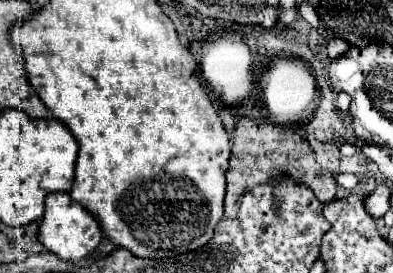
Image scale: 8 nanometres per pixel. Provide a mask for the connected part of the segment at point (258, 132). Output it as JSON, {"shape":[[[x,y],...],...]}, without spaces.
{"shape":[[[240,117],[234,125],[232,133],[232,157],[230,157],[230,167],[226,171],[226,201],[224,201],[224,211],[228,219],[234,219],[238,213],[240,197],[256,187],[268,183],[268,179],[276,175],[290,175],[294,181],[300,181],[308,185],[314,195],[322,201],[328,203],[336,197],[336,181],[334,175],[320,175],[320,165],[314,159],[314,151],[308,145],[308,141],[294,129],[286,129],[284,125],[276,125],[268,119],[248,119]]]}

